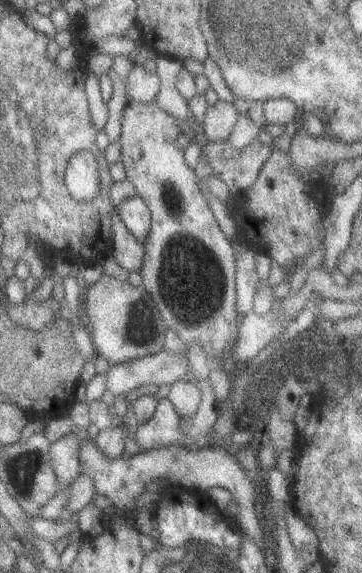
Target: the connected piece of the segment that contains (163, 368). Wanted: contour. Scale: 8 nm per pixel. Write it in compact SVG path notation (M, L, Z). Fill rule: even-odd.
M163 348L152 355L110 365L106 371L106 390L117 396L126 397L130 392L148 384L156 387L171 384L186 376L190 371L185 355L174 355Z

